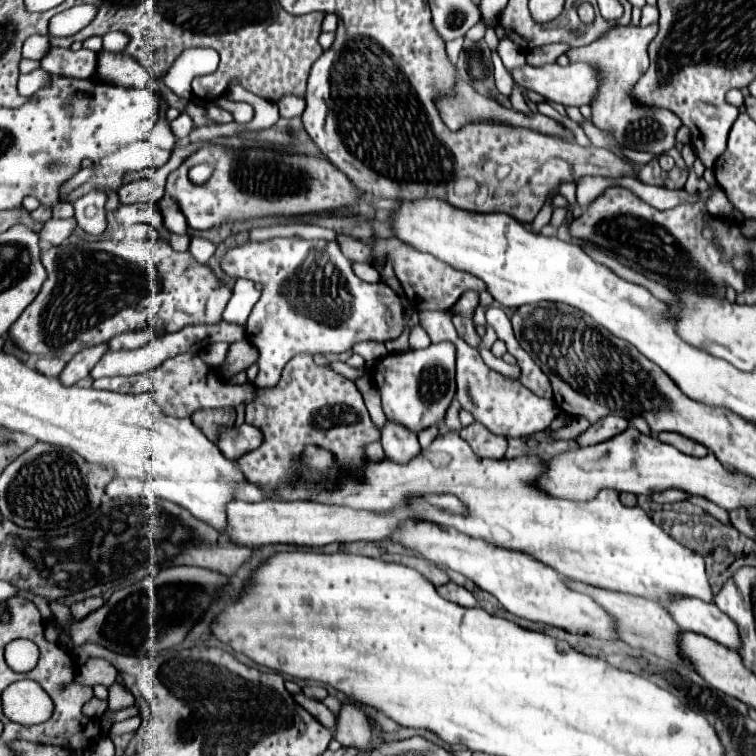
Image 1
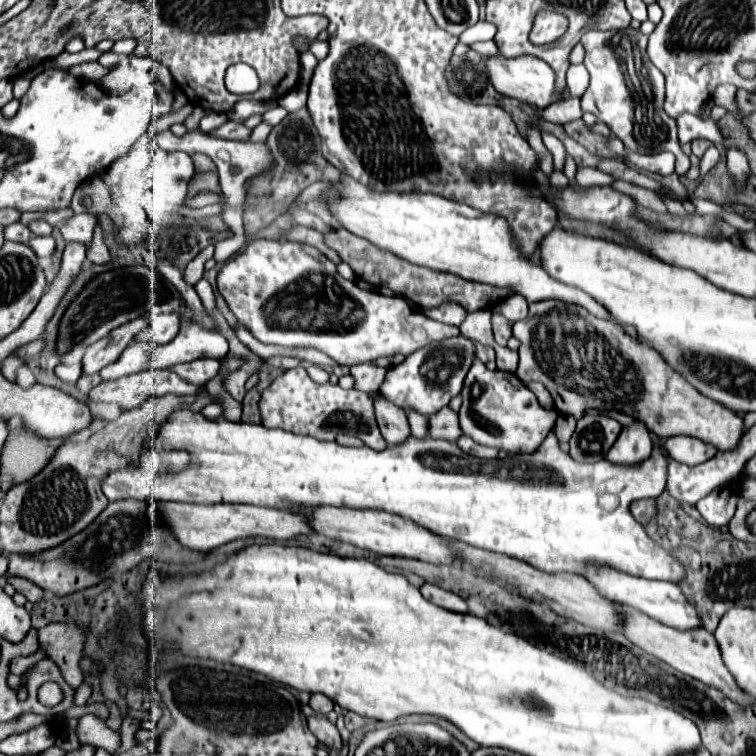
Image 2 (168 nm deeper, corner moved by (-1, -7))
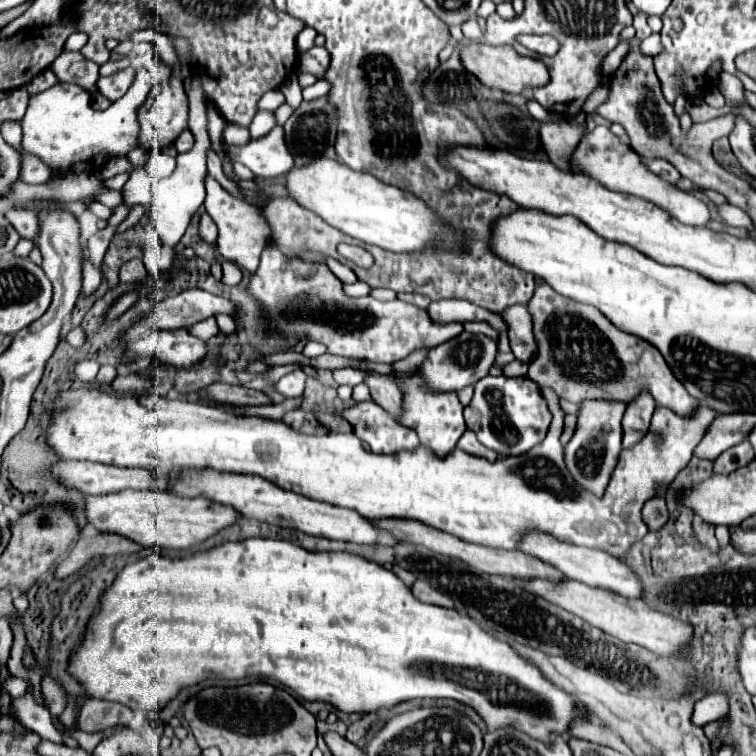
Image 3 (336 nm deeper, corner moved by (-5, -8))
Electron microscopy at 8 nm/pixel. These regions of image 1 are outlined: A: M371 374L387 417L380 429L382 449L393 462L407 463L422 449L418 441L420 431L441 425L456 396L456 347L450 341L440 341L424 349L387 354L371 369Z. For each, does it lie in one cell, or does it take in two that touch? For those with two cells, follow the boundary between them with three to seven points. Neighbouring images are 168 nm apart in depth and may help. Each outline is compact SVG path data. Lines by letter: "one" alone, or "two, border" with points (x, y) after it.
A: two, border (387, 419), (401, 422), (417, 434)

